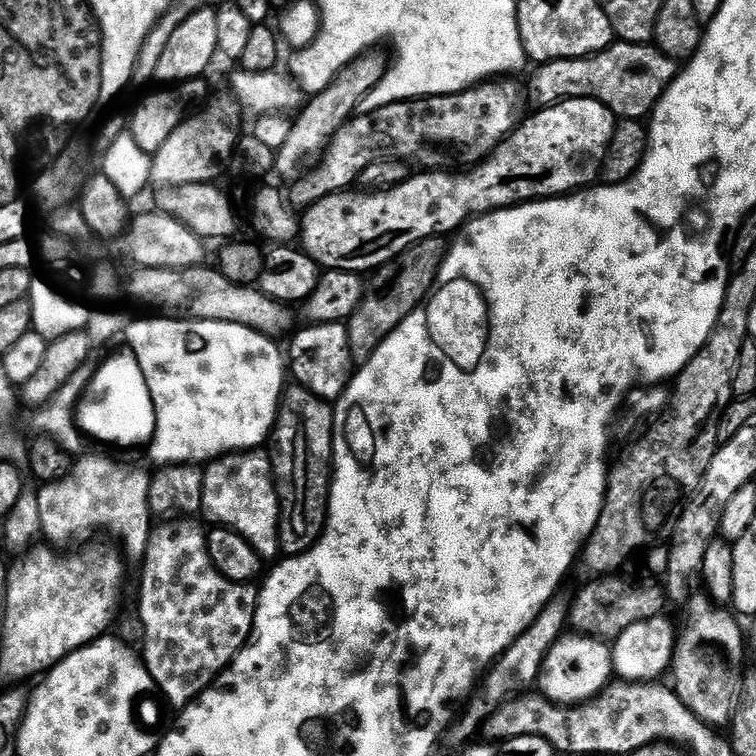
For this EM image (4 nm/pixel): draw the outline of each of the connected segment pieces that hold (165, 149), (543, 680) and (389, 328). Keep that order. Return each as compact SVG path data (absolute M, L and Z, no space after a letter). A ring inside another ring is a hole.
M213 99L205 112L197 111L191 118L166 138L166 142L152 156L153 185L162 184L169 188L182 188L187 184L211 184L219 181L220 171L233 159L240 131L241 109L235 99Z
M579 634L569 638L561 638L556 641L556 645L548 651L548 656L544 660L544 667L540 669L538 677L539 695L543 699L556 706L580 706L600 695L605 688L609 687L614 676L612 667L612 649L605 641L585 638Z
M439 235L431 236L413 248L407 248L401 256L396 256L388 264L375 269L367 277L364 296L354 310L352 319L347 321L348 341L353 361L363 362L378 350L378 346L397 328L410 313L421 307L437 287L440 268L444 265L446 244Z

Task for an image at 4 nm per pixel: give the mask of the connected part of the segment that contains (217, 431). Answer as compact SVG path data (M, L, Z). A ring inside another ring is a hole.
M179 318L180 320L136 320L132 325L127 325L126 334L128 332L128 344L132 347L132 352L136 355L136 362L140 366L140 372L138 371L139 379L144 382L148 388L148 396L152 399L152 408L156 411L156 433L151 433L150 444L152 440L152 460L156 463L156 466L173 466L175 464L200 466L205 462L211 462L220 459L222 456L229 455L234 452L246 452L249 450L256 450L261 447L260 443L267 441L271 437L272 430L276 426L276 414L280 411L280 401L286 391L286 383L284 384L284 376L286 380L286 356L275 343L277 342L273 337L264 336L260 332L256 332L253 328L247 328L241 324L231 324L230 322L222 322L221 320L193 320L189 318Z

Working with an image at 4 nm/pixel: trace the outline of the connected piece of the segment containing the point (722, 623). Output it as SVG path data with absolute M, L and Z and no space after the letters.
M705 595L695 596L686 604L688 621L684 624L684 633L681 636L679 633L674 640L670 684L677 698L701 723L707 726L727 725L736 708L745 675L746 636L743 631L740 633L741 621L731 611L712 605Z

